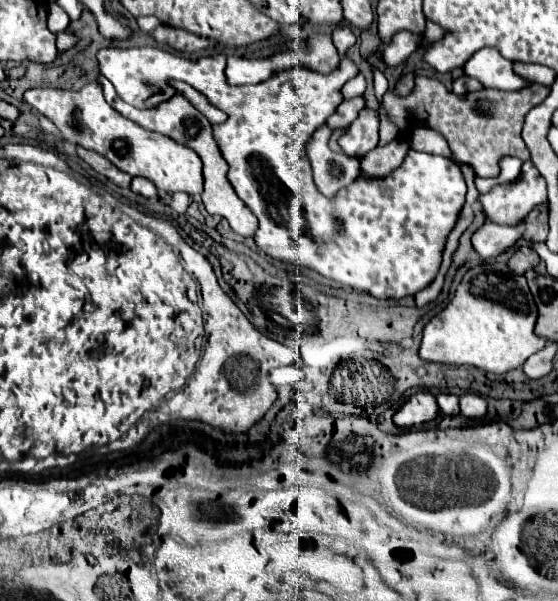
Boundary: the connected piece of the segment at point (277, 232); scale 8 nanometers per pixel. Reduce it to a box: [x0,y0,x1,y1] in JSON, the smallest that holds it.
[97,26,467,300]

